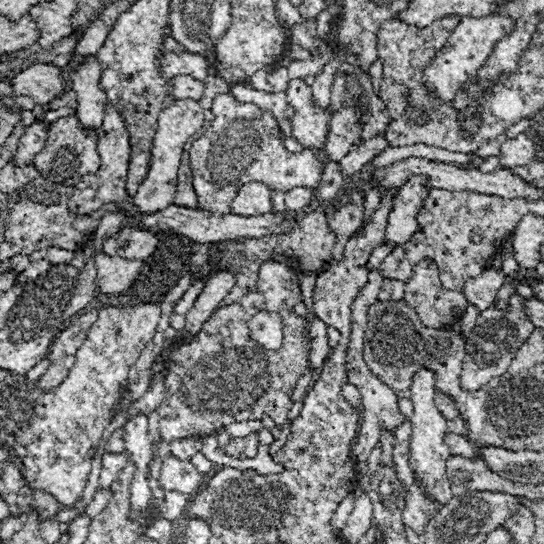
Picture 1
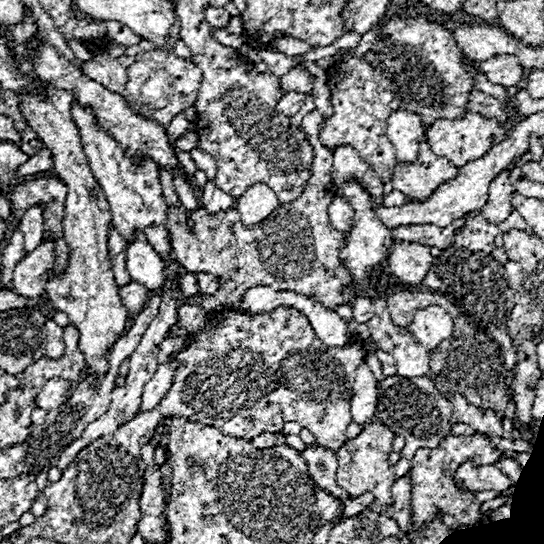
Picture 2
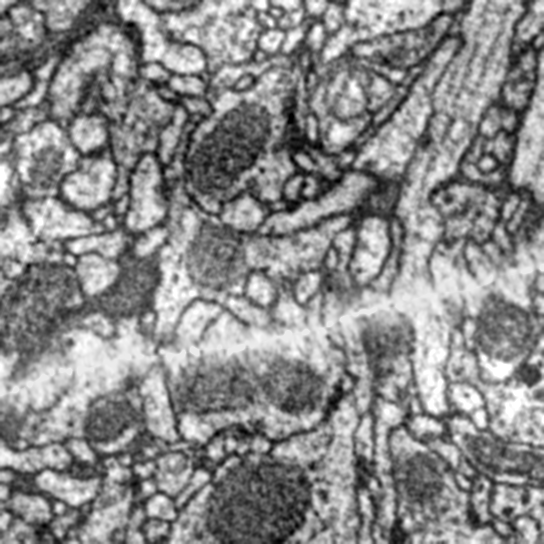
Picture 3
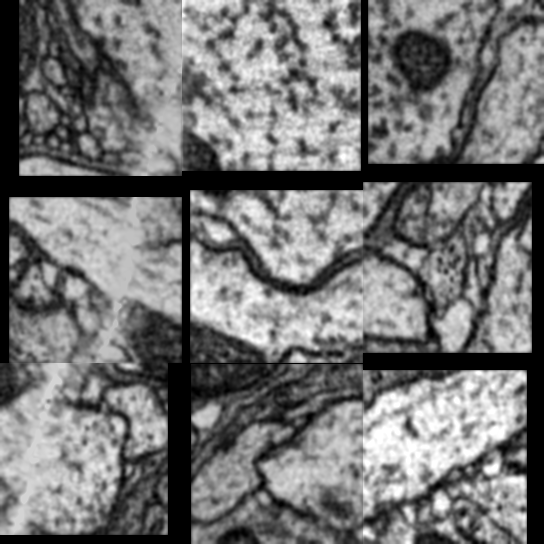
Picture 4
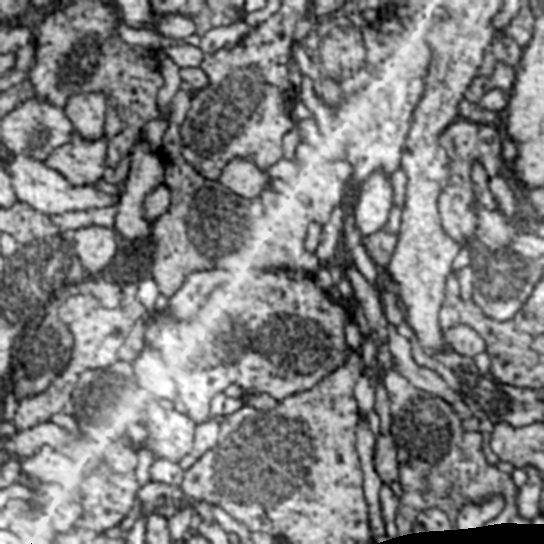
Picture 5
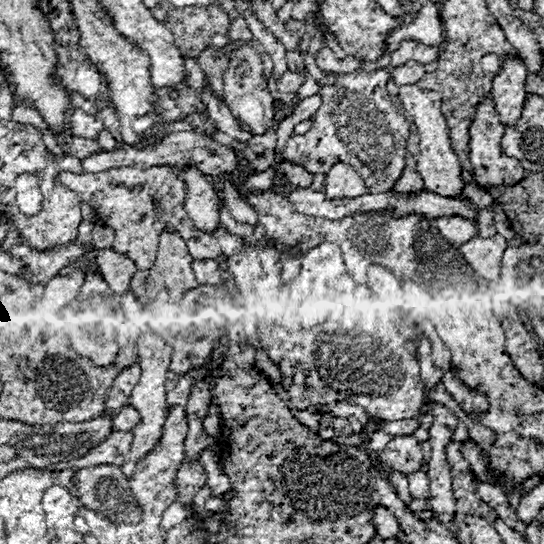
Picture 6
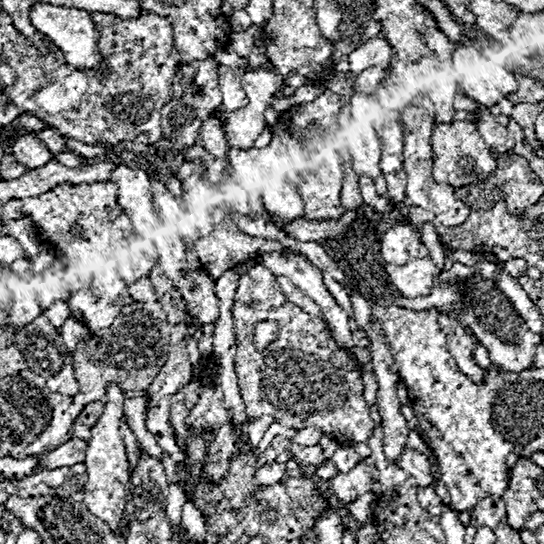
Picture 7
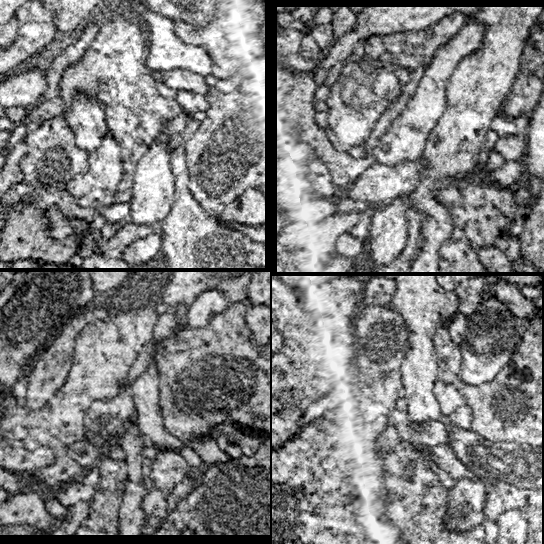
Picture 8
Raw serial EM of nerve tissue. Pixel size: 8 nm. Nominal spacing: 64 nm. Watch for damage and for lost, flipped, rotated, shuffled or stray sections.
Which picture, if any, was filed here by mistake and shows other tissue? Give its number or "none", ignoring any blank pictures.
4

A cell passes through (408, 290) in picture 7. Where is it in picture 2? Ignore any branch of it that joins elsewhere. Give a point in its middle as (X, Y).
(410, 261)

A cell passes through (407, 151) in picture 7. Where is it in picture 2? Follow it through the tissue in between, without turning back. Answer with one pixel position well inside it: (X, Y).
(418, 180)

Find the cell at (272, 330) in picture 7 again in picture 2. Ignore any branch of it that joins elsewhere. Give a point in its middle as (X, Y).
(295, 250)

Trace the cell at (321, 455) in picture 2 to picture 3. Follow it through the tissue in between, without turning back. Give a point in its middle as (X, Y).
(202, 477)

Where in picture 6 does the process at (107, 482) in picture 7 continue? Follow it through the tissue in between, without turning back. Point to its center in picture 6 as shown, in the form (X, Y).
(154, 356)

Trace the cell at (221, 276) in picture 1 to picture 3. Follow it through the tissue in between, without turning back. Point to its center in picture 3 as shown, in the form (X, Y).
(199, 315)

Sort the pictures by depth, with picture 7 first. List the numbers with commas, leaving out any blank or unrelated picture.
7, 1, 6, 8, 3, 5, 2

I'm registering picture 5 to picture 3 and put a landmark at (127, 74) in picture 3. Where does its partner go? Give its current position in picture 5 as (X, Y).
(118, 44)

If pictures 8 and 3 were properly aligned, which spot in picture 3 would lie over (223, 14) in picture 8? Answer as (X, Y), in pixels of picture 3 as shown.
(215, 14)

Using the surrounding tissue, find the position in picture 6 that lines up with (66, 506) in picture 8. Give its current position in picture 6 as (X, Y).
(509, 492)

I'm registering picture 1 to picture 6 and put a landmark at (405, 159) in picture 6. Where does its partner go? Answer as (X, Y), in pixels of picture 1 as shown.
(192, 178)

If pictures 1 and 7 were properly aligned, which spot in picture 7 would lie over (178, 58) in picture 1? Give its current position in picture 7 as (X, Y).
(375, 54)

